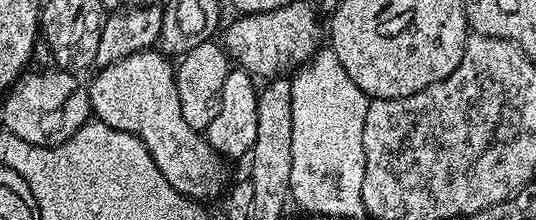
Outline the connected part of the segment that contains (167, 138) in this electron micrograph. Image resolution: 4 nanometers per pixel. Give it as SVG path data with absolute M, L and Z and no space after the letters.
M144 51L129 55L115 65L104 65L98 72L91 85L86 86L92 114L109 127L126 129L128 133L139 137L141 143L145 143L149 155L153 155L153 163L157 163L161 175L169 179L177 192L192 199L213 196L223 181L223 169L219 166L221 158L200 130L185 123L185 118L181 115L181 99L177 99L177 83L172 62L162 52Z

